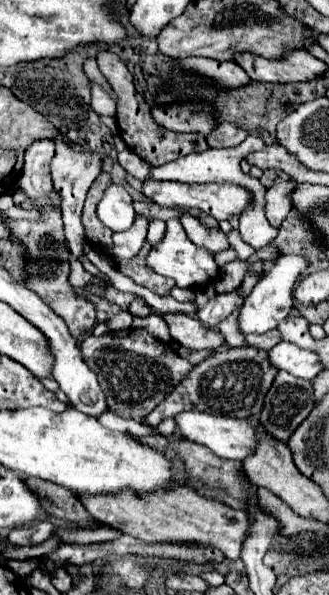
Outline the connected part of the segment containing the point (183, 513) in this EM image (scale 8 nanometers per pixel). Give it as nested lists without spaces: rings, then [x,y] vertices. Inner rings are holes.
[[[190,488],[164,490],[158,492],[130,492],[122,490],[118,494],[84,494],[84,508],[102,524],[110,524],[120,528],[126,534],[132,534],[148,544],[156,542],[190,542],[196,546],[214,546],[224,552],[228,560],[240,558],[240,548],[244,540],[244,532],[248,528],[248,516],[242,510],[226,508],[218,500],[208,500],[198,496]]]

